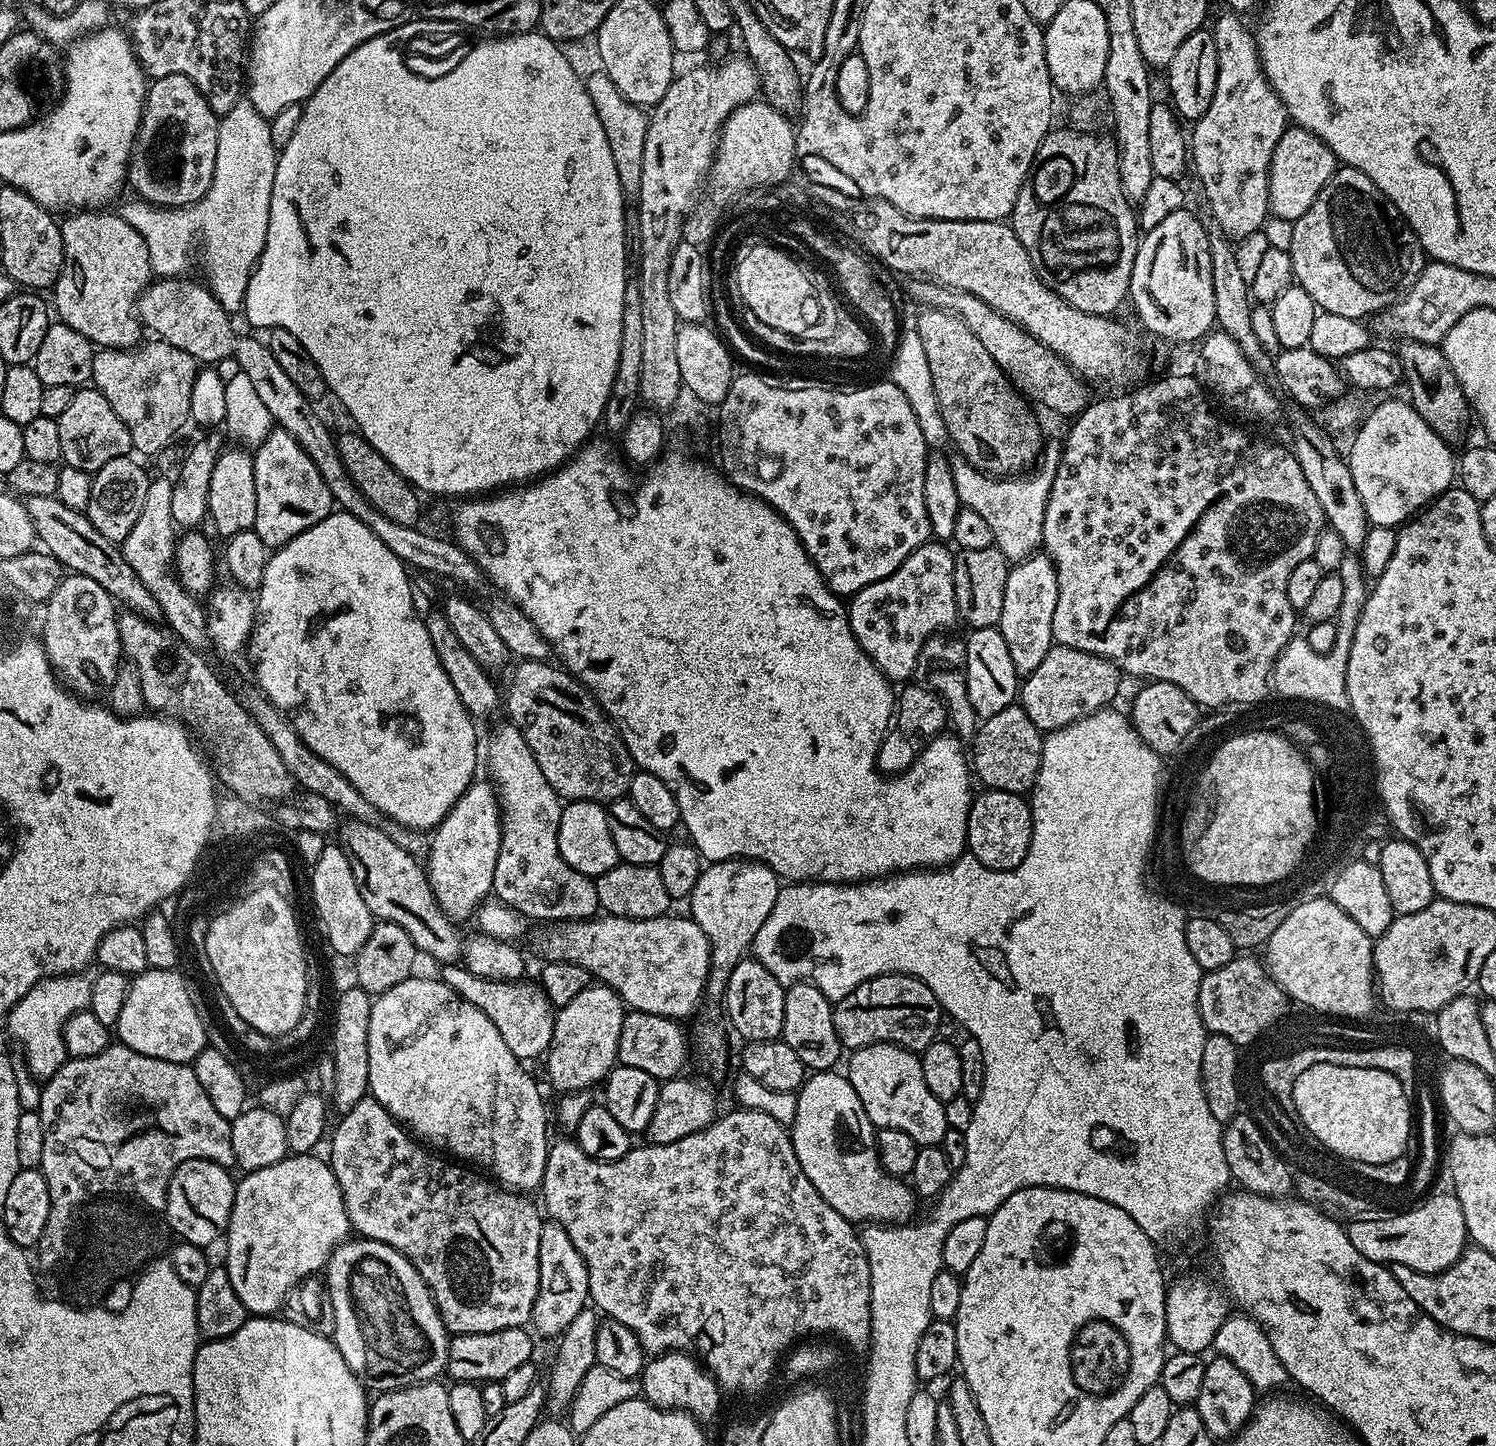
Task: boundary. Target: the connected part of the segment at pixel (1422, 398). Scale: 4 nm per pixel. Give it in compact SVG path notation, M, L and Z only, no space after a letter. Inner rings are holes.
M1405 340L1399 347L1400 365L1404 371L1403 383L1408 384L1406 396L1412 408L1443 440L1456 446L1468 428L1470 405L1454 370L1450 370L1450 362L1446 362L1443 347L1413 340Z

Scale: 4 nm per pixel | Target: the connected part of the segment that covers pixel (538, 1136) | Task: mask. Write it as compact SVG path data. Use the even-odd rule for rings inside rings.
M413 974L408 979L398 982L398 986L390 986L390 990L386 990L382 995L373 999L370 1010L368 1049L370 1050L368 1091L371 1099L377 1100L395 1120L400 1121L409 1133L415 1134L421 1141L431 1145L433 1149L439 1150L457 1161L467 1162L485 1173L493 1172L493 1174L488 1174L495 1177L503 1187L509 1190L515 1190L521 1194L532 1194L539 1189L546 1170L546 1158L550 1147L550 1135L548 1136L550 1112L549 1109L548 1112L544 1109L544 1100L540 1097L540 1088L532 1081L531 1074L524 1069L527 1067L518 1057L510 1054L505 1040L502 1039L502 1034L498 1034L498 1026L494 1026L494 1022L490 1022L490 1018L486 1018L486 1014L482 1014L482 1010L478 1010L478 1006L474 1006L470 1002L466 1002L466 998L454 994L454 990L450 990L450 986L446 986L438 978L432 977L431 980L428 976Z

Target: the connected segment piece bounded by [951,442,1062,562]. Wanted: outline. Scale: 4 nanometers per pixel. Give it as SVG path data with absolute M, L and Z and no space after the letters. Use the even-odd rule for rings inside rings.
M1045 443L1038 467L1015 476L989 476L970 466L970 462L963 458L951 461L954 490L958 490L961 505L975 510L988 523L990 530L994 530L994 545L1009 562L1019 562L1034 556L1043 545L1046 502L1060 465L1061 451L1059 443Z

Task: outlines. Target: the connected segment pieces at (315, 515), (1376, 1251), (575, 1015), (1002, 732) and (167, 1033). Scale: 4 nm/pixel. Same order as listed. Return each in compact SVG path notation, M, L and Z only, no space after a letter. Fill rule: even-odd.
M273 427L268 437L255 449L254 494L258 498L255 532L269 550L289 544L298 534L310 530L322 522L334 510L330 486L318 474L318 466L295 441L295 438L280 427Z
M1448 1190L1422 1201L1417 1208L1412 1206L1381 1220L1351 1222L1346 1231L1350 1242L1354 1242L1354 1250L1358 1250L1362 1258L1370 1258L1370 1262L1385 1266L1410 1266L1410 1270L1426 1274L1449 1268L1464 1253L1469 1243L1462 1206L1455 1194Z
M599 982L589 983L578 998L566 1002L566 1006L555 1013L554 1034L546 1053L548 1060L548 1076L557 1088L557 1093L583 1092L591 1089L591 1084L599 1085L604 1077L617 1067L618 1038L622 1034L622 1022L626 1015L626 1005L618 993Z
M1019 703L1011 704L1006 706L1006 710L983 720L977 727L976 739L970 744L971 771L979 783L980 780L984 783L985 789L1031 793L1038 778L1043 745L1044 736L1040 728L1030 722L1024 707Z
M148 968L145 972L131 977L126 994L126 1002L122 1002L122 1014L118 1014L118 1022L114 1026L119 1043L130 1050L138 1050L138 1054L146 1054L150 1058L162 1058L166 1062L192 1064L209 1043L208 1032L204 1029L204 1020L192 1001L192 992L184 981L184 976L176 968Z

